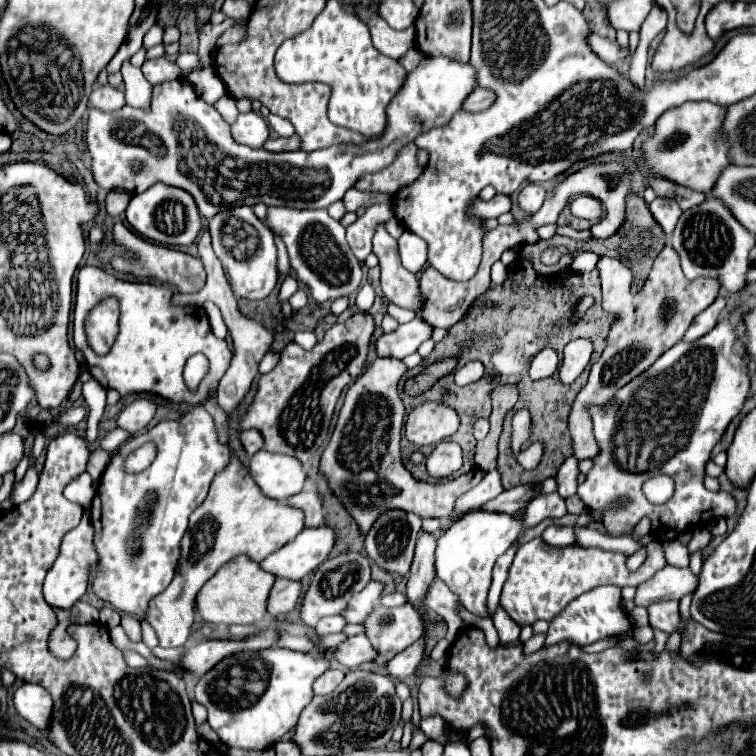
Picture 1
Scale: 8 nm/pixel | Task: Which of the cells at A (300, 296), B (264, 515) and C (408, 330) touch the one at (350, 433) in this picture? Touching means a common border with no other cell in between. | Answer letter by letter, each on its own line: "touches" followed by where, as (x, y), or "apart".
A: apart
B: apart
C: touches (389, 357)

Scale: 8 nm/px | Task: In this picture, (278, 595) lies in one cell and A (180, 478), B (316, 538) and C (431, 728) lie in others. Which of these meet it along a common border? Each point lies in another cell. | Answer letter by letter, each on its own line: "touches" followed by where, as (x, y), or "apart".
A: apart
B: touches (288, 579)
C: apart

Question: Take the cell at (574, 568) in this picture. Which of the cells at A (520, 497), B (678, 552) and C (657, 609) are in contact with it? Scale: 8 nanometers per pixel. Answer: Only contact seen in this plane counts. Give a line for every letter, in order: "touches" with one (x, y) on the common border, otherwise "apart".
A: apart
B: touches (663, 553)
C: apart

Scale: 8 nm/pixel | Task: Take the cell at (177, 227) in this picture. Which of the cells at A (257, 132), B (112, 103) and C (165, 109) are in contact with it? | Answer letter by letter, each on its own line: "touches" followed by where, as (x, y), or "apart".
A: apart
B: apart
C: touches (174, 187)

